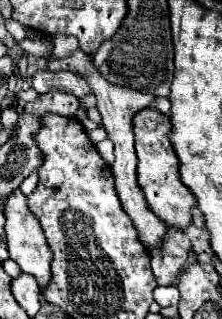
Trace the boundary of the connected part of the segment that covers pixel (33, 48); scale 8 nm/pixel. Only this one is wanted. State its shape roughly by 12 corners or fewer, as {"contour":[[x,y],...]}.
{"contour":[[44,39],[16,42],[26,54],[48,59],[53,43]]}

